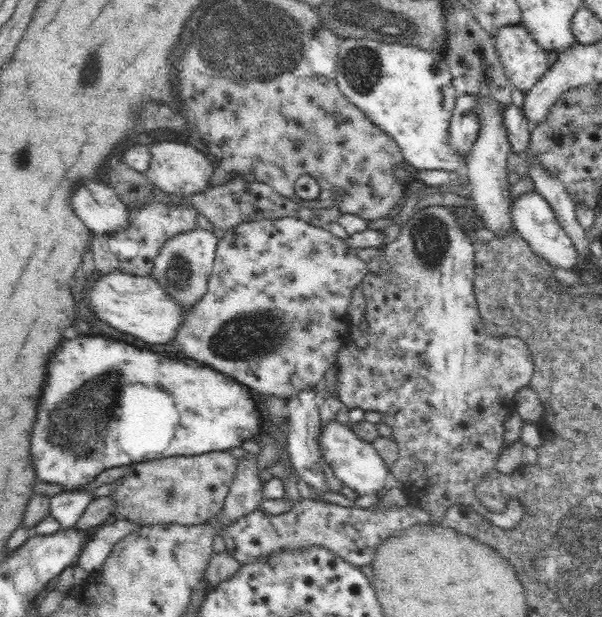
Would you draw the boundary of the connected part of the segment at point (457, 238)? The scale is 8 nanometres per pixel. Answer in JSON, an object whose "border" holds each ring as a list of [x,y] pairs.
{"border":[[[428,206],[421,208],[417,211],[417,213],[414,215],[413,219],[411,219],[406,225],[401,228],[399,236],[393,240],[390,239],[387,241],[387,244],[382,248],[384,252],[384,256],[389,262],[389,265],[391,266],[390,269],[385,274],[382,274],[380,278],[376,278],[376,276],[368,272],[367,275],[364,277],[363,282],[361,282],[359,285],[361,287],[361,290],[363,290],[363,294],[365,295],[365,303],[366,303],[366,315],[365,318],[367,320],[367,327],[365,328],[367,332],[367,344],[365,348],[358,348],[353,345],[349,345],[347,347],[341,347],[338,353],[337,363],[335,365],[335,375],[338,378],[338,394],[340,400],[348,407],[348,409],[353,409],[356,407],[361,407],[361,409],[364,409],[365,411],[379,411],[379,413],[383,414],[383,422],[389,425],[389,427],[392,429],[392,437],[395,440],[395,443],[398,445],[398,458],[391,467],[390,478],[394,478],[394,481],[396,481],[397,485],[405,490],[405,493],[408,495],[409,499],[413,499],[415,503],[417,503],[417,506],[413,504],[413,507],[417,507],[421,510],[425,510],[425,512],[429,513],[429,519],[430,523],[433,524],[439,524],[443,522],[443,515],[445,513],[445,510],[447,510],[449,507],[452,507],[455,504],[462,504],[473,507],[477,513],[483,515],[485,519],[489,519],[493,524],[499,525],[499,527],[503,527],[503,529],[513,529],[522,519],[524,519],[524,516],[526,514],[523,514],[523,509],[521,507],[509,507],[507,511],[509,511],[509,519],[505,518],[502,513],[493,512],[491,510],[488,510],[485,508],[479,500],[477,500],[477,497],[475,497],[475,484],[477,483],[478,479],[480,477],[483,477],[484,475],[487,475],[489,472],[496,472],[498,469],[496,469],[497,465],[497,458],[501,455],[501,452],[509,445],[506,445],[506,441],[504,438],[505,435],[505,417],[507,417],[507,413],[509,413],[509,406],[512,402],[505,400],[505,397],[503,395],[507,395],[505,393],[505,389],[513,389],[513,393],[517,393],[517,389],[521,387],[521,385],[527,385],[529,386],[529,383],[532,378],[532,373],[535,371],[534,367],[534,358],[533,355],[530,353],[530,349],[528,348],[528,345],[523,341],[523,339],[508,335],[508,336],[493,336],[493,334],[487,332],[485,329],[485,324],[483,324],[483,320],[481,319],[480,311],[478,310],[478,303],[476,302],[476,296],[474,293],[474,271],[475,271],[475,261],[474,261],[474,245],[470,241],[470,238],[466,235],[466,233],[463,231],[462,227],[460,226],[461,223],[457,220],[458,217],[454,214],[452,211],[453,207],[447,207],[447,206]]]}

